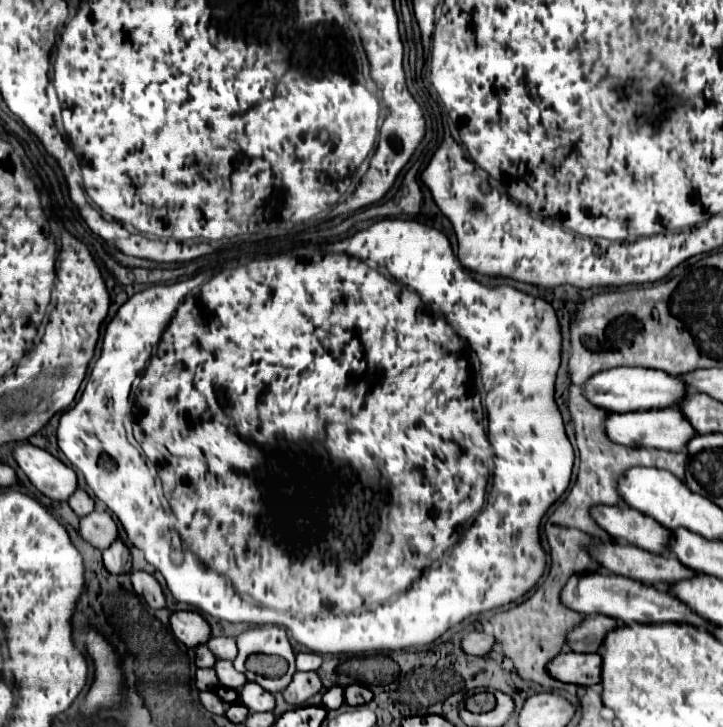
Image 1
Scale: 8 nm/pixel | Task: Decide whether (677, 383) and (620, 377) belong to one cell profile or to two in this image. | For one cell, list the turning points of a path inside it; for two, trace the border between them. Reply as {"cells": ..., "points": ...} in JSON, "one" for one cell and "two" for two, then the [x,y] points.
{"cells":"one","points":[[649,384]]}

